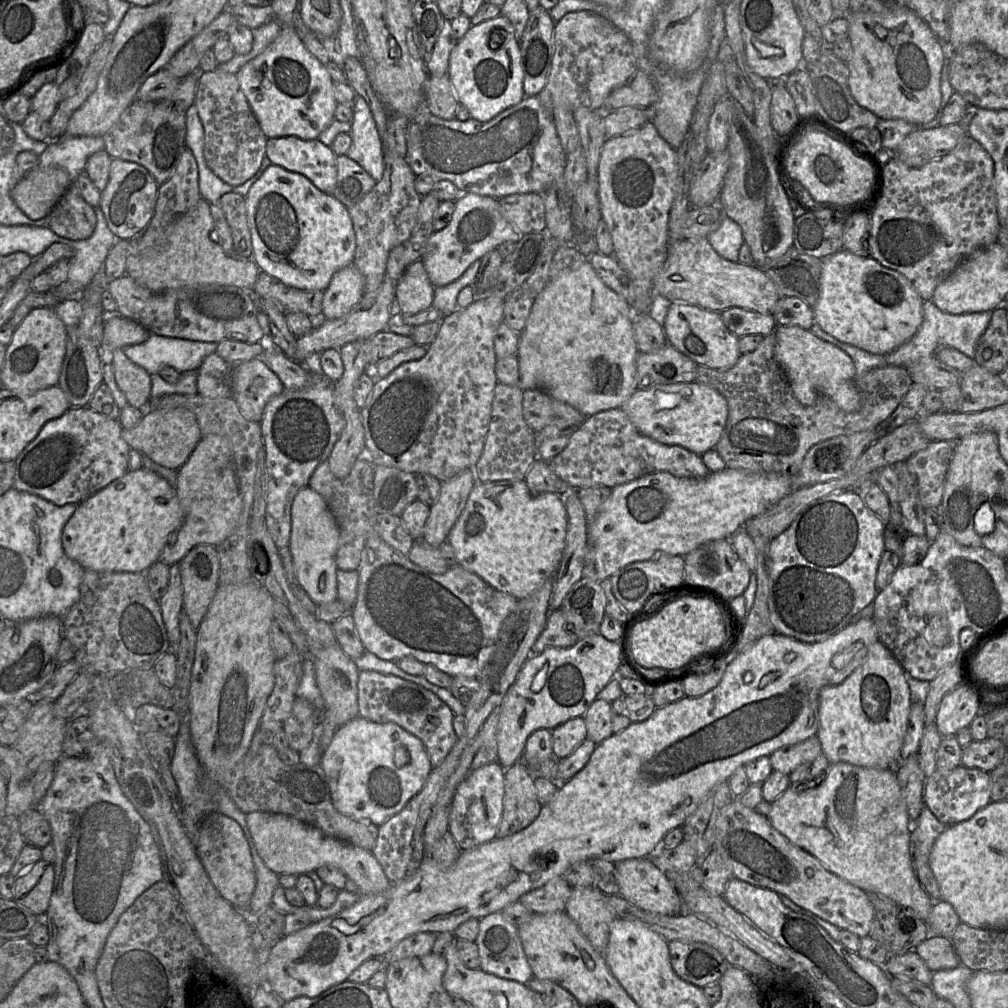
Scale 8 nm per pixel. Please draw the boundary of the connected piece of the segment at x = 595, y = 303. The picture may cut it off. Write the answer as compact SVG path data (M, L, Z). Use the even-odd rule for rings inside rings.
M589 258L578 267L572 267L562 271L556 278L549 280L542 292L535 298L526 325L519 334L517 358L519 362L519 386L525 390L541 390L552 399L564 402L577 409L584 416L593 416L602 411L620 408L638 388L636 359L639 354L633 333L634 312L630 304L610 289L598 276Z

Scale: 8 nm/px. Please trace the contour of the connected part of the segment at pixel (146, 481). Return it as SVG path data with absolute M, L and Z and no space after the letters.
M144 467L129 470L124 476L78 504L62 531L65 554L84 569L99 574L109 572L145 573L159 559L170 535L181 525L183 511L175 487L165 478Z

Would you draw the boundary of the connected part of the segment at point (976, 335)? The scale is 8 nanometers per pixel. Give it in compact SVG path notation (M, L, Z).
M924 301L923 320L917 332L908 341L887 354L873 354L853 345L843 343L826 333L816 323L810 328L810 331L818 338L837 346L847 353L854 362L856 375L860 375L874 368L889 365L908 368L921 358L935 355L936 351L942 346L955 348L967 357L973 359L977 342L990 322L991 313L992 311L960 315L949 314L941 311L932 301Z

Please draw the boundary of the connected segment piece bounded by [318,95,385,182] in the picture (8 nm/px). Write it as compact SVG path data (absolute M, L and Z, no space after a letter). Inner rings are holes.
M356 95L353 113L352 123L334 119L318 139L326 146L331 147L338 134L350 133L352 143L345 156L357 162L378 182L385 169L384 151L375 120L363 97Z

